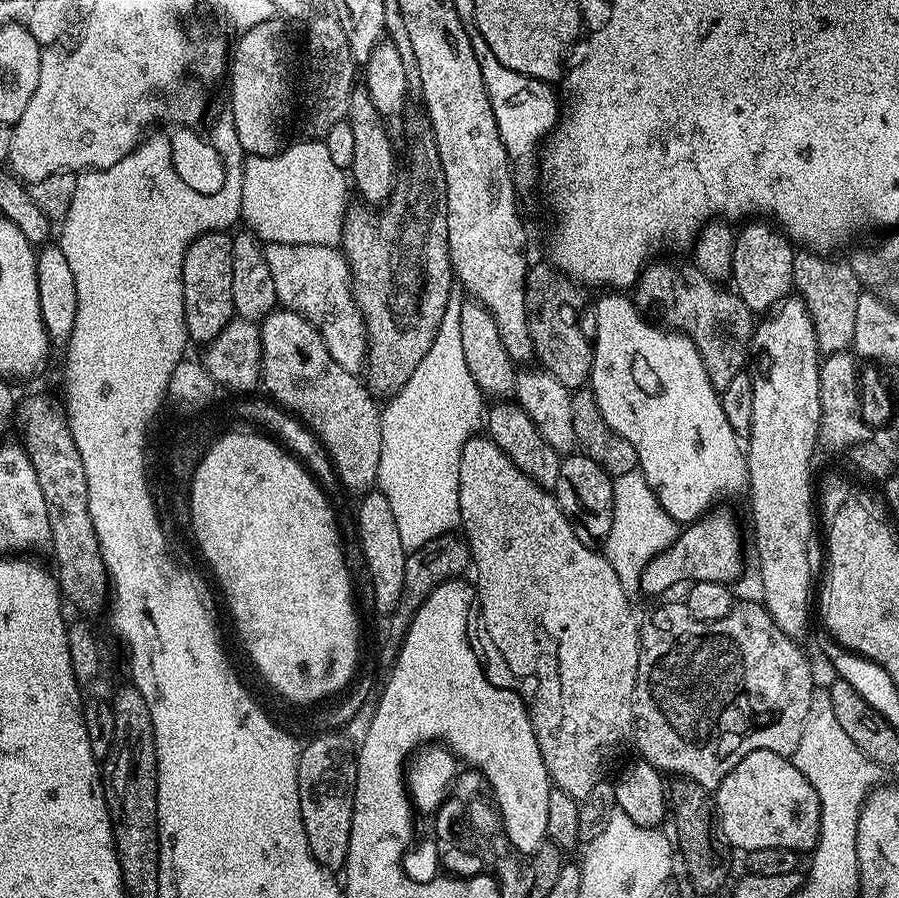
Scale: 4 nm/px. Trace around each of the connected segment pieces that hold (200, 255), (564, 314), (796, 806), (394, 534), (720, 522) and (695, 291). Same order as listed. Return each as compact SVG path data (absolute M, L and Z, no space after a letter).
M227 231L207 232L197 238L186 250L186 258L182 262L182 282L184 283L184 325L188 331L189 341L193 345L206 346L232 319L236 307L234 306L234 294L232 283L234 282L234 270L232 269L232 242Z
M533 263L528 269L526 278L526 310L528 311L528 325L530 326L530 338L534 342L536 351L535 359L540 360L539 367L545 372L549 372L562 386L569 390L583 388L589 383L592 375L592 344L584 337L584 332L580 329L580 316L576 313L576 299L579 298L581 289L563 272L557 270L551 263Z
M754 750L750 754L746 754L746 758L742 758L742 762L738 762L738 766L734 766L734 770L730 770L730 774L726 774L726 778L722 778L722 782L714 789L714 797L719 830L733 849L735 847L744 848L745 853L750 853L754 850L762 850L766 846L778 846L779 848L789 848L790 851L797 854L803 854L804 851L807 853L809 850L815 849L816 842L820 839L820 799L816 793L816 788L793 766L789 757L779 756L770 750Z
M373 490L363 497L360 513L356 516L356 532L360 535L360 552L364 555L364 564L368 567L368 576L372 579L372 600L376 608L385 614L391 613L402 598L402 582L406 570L408 552L398 538L398 526L394 514L390 514L390 502L386 502L383 492Z
M711 511L687 525L671 547L644 567L640 579L640 592L660 596L682 582L718 581L733 583L742 572L742 546L733 518L726 512Z
M664 258L653 259L641 268L639 281L634 288L634 303L645 313L656 308L660 315L659 323L665 329L681 332L690 338L702 358L702 366L706 366L710 382L716 389L723 390L730 386L731 380L739 372L745 371L744 363L747 360L749 363L754 314L735 291L729 290L723 283L706 278L706 274L702 274L695 264L675 264L672 260L660 259Z

